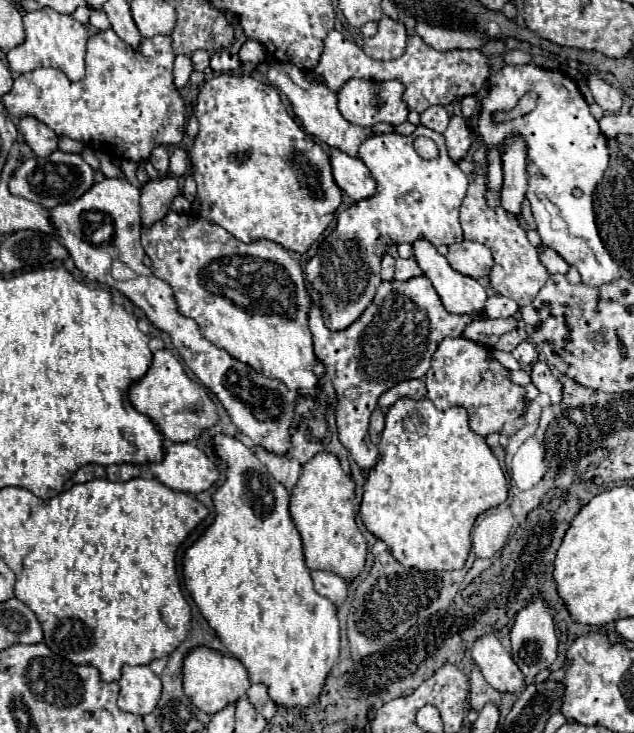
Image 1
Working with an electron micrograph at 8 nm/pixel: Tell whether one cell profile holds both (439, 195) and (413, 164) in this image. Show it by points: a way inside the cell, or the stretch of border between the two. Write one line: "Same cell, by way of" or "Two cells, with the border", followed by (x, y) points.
Same cell, by way of (427, 182)

